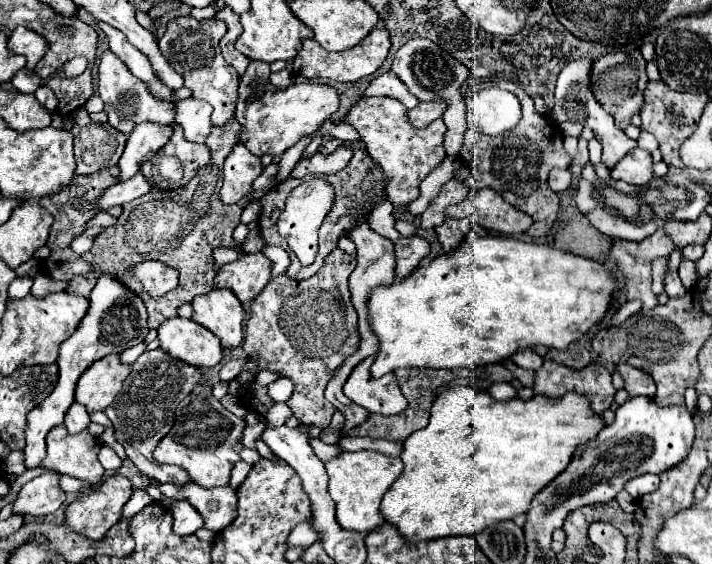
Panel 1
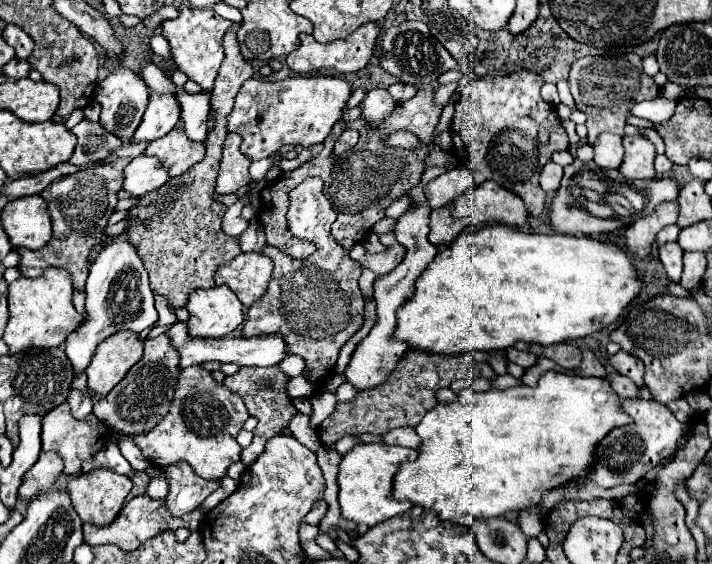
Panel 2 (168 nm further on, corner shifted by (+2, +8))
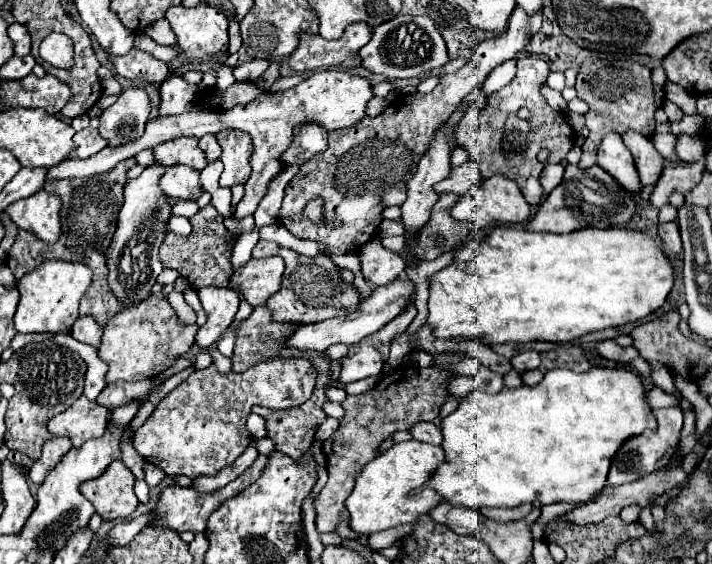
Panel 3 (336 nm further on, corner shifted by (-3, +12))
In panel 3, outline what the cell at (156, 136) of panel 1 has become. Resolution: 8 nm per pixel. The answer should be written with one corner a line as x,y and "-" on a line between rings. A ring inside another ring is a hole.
169,76
161,84
161,106
159,106
159,112
163,116
171,116
171,114
183,112
195,100
197,90
199,88
195,84
187,84
181,76

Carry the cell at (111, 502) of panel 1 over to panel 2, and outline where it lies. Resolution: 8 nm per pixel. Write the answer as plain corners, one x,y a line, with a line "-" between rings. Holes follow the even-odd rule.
94,470
90,474
80,474
68,480
68,494
72,498
72,506
78,512
82,522
88,524
96,524
96,526
106,526
114,520
114,516
118,516
118,512
124,506
126,496
132,490
132,480
128,476
116,474
112,470

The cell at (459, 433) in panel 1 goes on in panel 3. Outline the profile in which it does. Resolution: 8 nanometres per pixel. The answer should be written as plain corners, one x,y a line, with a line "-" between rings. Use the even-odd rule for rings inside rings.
591,368
589,372
583,374
575,374
571,370
551,370
543,376
543,380
537,386
519,386
519,388
503,388
499,394
485,394
479,390
469,392
461,402
459,408
443,418
443,450
447,452
447,464
441,464
435,470
435,476
431,476
431,484
427,484
429,488
433,488
435,492
439,492
441,496
445,496
447,502
457,504
457,506
471,506
471,508
515,508
519,504
535,504
535,506
547,506
547,504
587,504
589,500
593,500
605,486
607,480
607,472
611,466
611,460
615,456
615,452
621,448
621,444
631,438
631,436
639,436
645,428
655,430
657,428
657,420
653,416
651,406
645,400
645,388
643,382
639,378
639,374
635,374
629,368

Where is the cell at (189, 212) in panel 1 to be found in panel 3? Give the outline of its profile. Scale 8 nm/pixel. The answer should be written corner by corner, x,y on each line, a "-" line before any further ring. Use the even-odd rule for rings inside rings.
205,206
191,218
191,226
193,230
189,236
167,236
163,248
159,250
163,266
177,270
179,276
183,276
197,290
205,286
229,286
231,252
227,252
227,236
231,236
231,232
225,228
223,216
215,210
215,206

